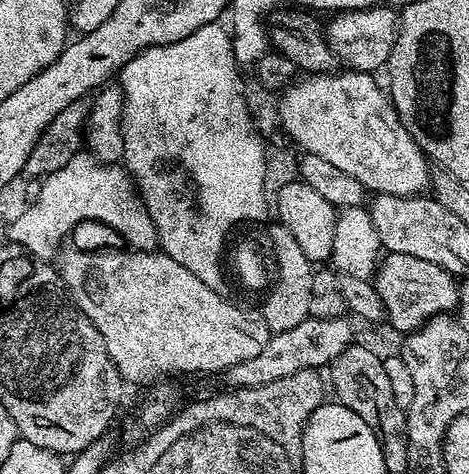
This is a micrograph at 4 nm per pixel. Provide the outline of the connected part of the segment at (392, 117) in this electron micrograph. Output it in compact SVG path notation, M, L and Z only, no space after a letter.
M348 69L333 73L312 73L300 79L299 88L293 88L283 101L283 120L291 134L297 138L297 147L304 153L318 155L339 170L346 171L364 188L373 194L392 196L419 196L430 187L430 163L421 147L414 142L403 126L392 99L386 89L376 84L367 72Z

